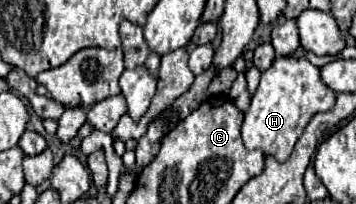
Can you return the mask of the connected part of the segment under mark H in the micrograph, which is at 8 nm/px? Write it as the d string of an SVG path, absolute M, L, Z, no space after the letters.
M277 57L273 65L261 73L261 83L245 113L241 127L245 147L261 149L277 161L287 161L309 119L319 111L329 111L335 105L335 97L337 93L321 81L321 71L305 57Z

